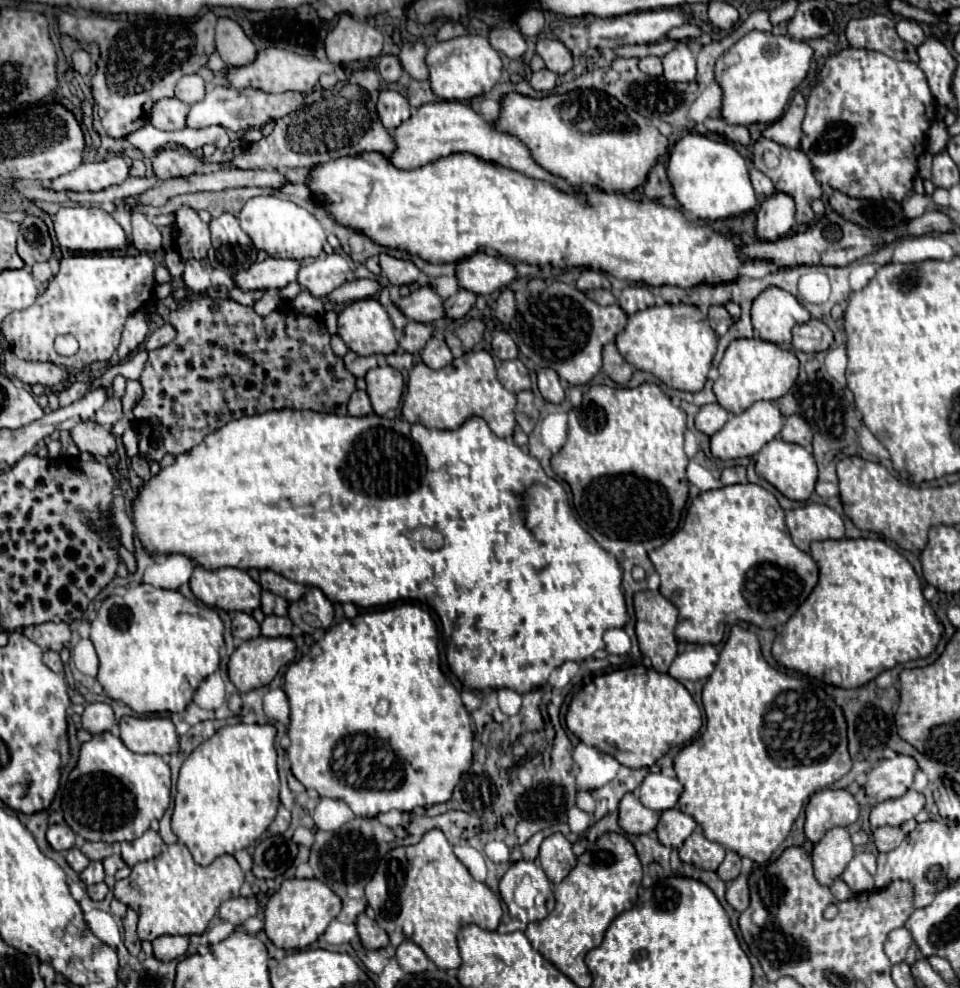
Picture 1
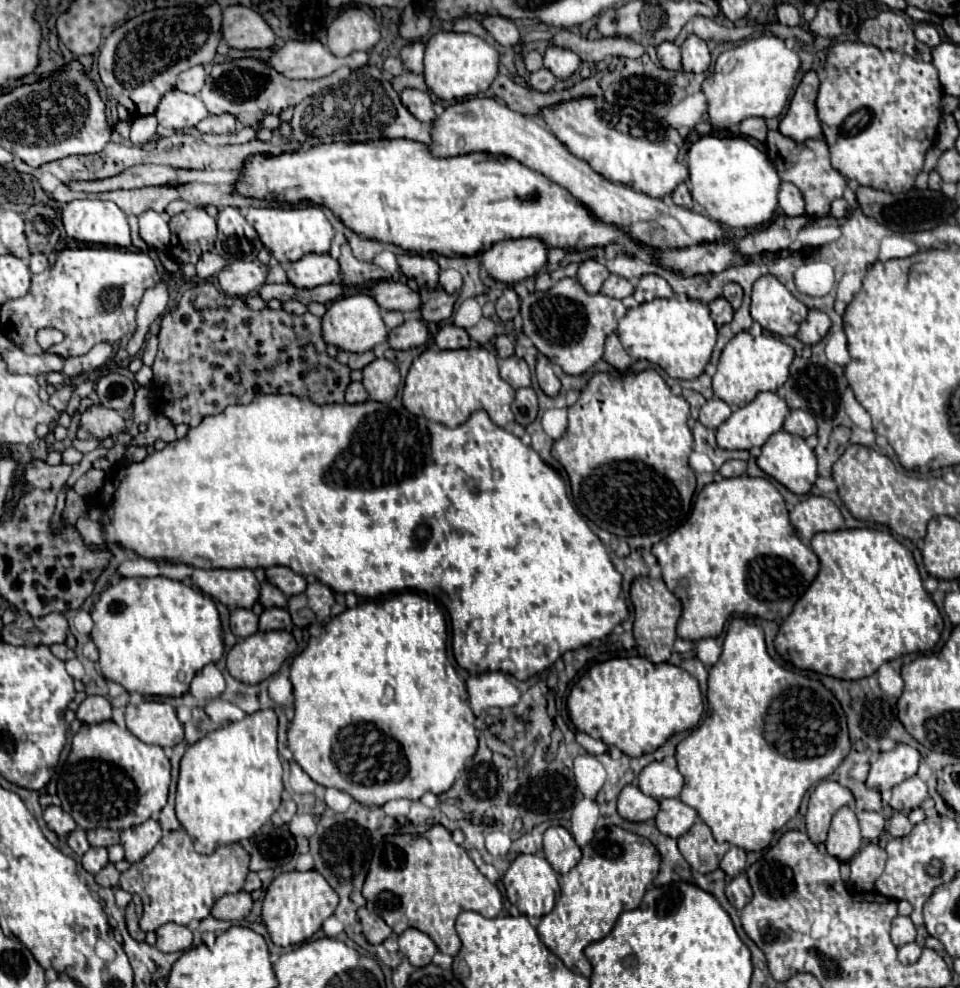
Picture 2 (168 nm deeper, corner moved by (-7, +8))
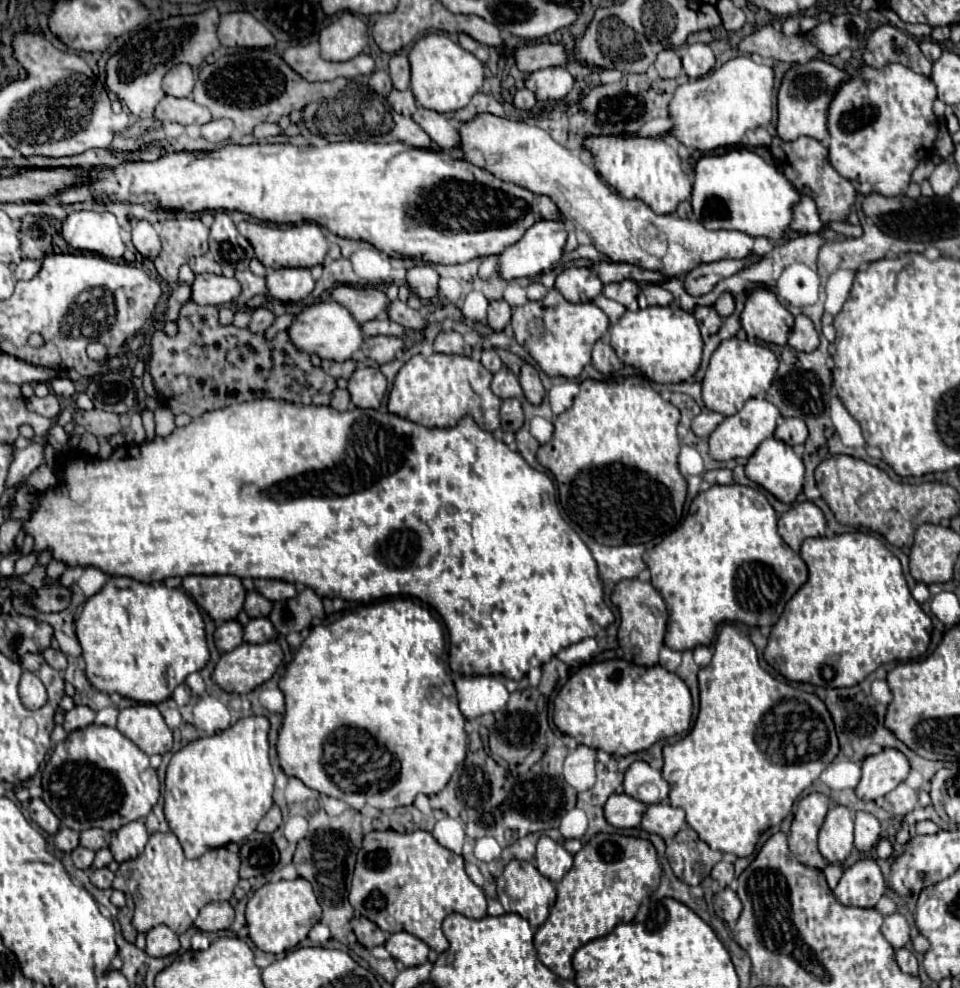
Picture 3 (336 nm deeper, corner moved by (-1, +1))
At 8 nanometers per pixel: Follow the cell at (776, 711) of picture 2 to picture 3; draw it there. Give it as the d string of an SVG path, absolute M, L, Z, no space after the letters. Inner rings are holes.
M723 625L719 635L717 635L717 643L715 643L715 653L713 653L713 659L711 659L711 665L707 667L701 667L699 671L699 693L701 693L701 709L699 709L699 715L695 719L695 727L693 731L679 739L677 743L671 743L671 745L665 745L663 747L663 769L661 769L661 775L663 779L671 785L671 791L669 791L669 803L673 807L681 807L685 813L687 813L687 823L691 829L697 831L699 839L705 841L711 849L717 849L717 851L723 851L723 853L731 853L735 857L749 857L753 851L755 851L755 845L757 845L757 839L759 835L773 827L773 825L779 825L785 815L791 811L795 799L821 775L821 771L835 759L835 755L839 753L839 743L837 743L837 735L835 735L835 727L833 727L833 721L831 721L831 715L825 707L825 703L813 695L813 693L805 693L801 689L795 689L791 687L789 683L783 683L783 681L777 681L775 677L771 677L765 669L761 669L759 661L757 661L757 651L755 651L755 645L749 641L749 637L743 637L737 633L735 627L731 625Z

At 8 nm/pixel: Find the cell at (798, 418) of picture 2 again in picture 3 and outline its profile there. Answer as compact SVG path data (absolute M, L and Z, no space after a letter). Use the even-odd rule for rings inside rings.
M781 419L777 429L775 429L775 437L785 441L787 445L799 445L799 443L805 443L807 439L807 427L805 427L805 421L803 419Z

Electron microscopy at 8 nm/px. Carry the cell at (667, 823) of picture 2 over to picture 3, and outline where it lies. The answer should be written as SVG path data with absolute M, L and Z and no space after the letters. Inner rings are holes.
M669 803L649 805L645 815L643 815L643 821L641 821L641 827L645 831L655 833L655 835L663 837L665 841L673 839L673 835L683 825L685 825L685 811L677 809L677 807L671 807Z

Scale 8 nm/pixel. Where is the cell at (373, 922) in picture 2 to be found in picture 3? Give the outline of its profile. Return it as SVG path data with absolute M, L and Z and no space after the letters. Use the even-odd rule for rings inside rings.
M355 915L351 919L351 927L353 927L355 935L357 935L357 941L361 945L365 945L367 949L371 949L375 945L383 945L387 941L387 933L381 931L373 921L369 921L369 919L361 917L361 915Z

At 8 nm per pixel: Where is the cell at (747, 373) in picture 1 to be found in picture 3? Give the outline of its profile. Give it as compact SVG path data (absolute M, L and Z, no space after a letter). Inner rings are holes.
M737 337L721 341L721 345L713 351L709 359L707 373L703 377L703 403L709 411L717 411L721 415L735 415L747 399L765 395L765 391L771 387L773 375L777 371L777 355L759 343L741 341Z

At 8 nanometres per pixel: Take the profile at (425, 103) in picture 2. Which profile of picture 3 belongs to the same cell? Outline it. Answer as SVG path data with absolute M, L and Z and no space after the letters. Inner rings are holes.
M419 107L413 119L421 125L421 129L441 147L441 149L457 149L461 145L459 129L449 123L449 119L437 111Z

